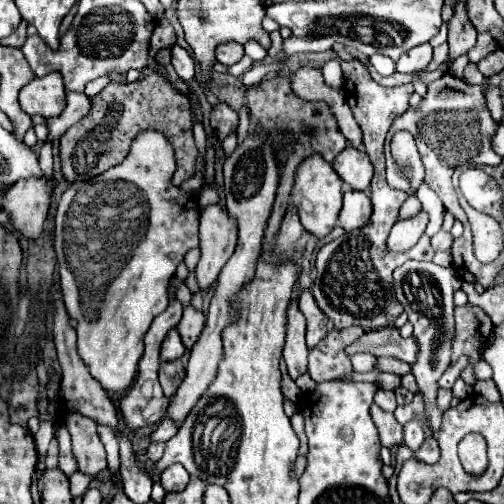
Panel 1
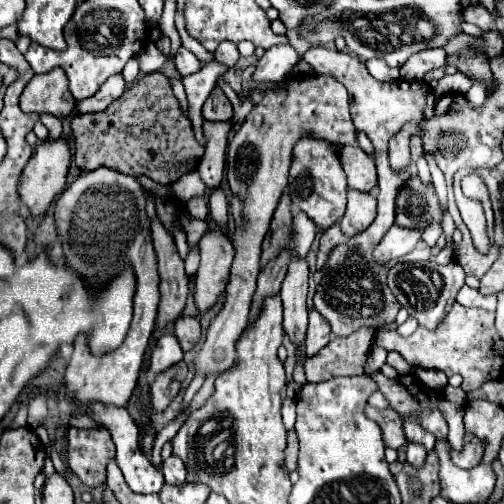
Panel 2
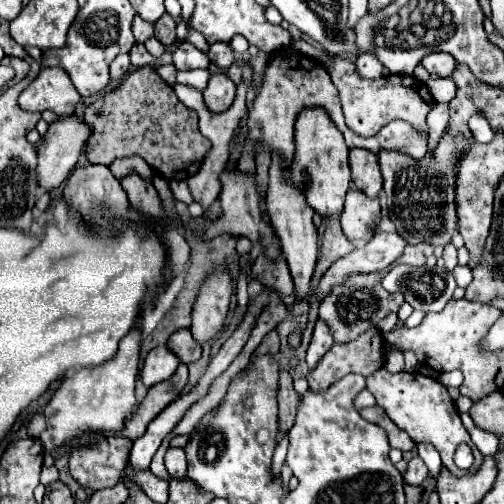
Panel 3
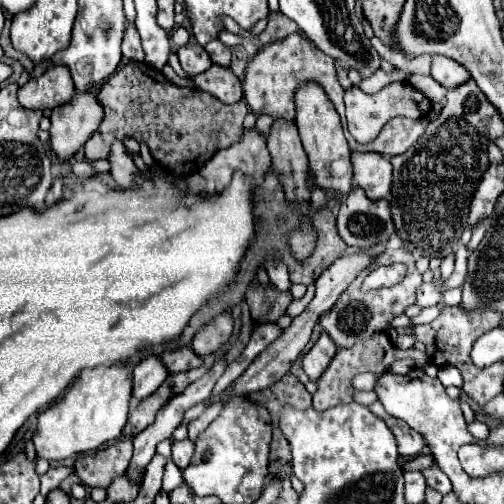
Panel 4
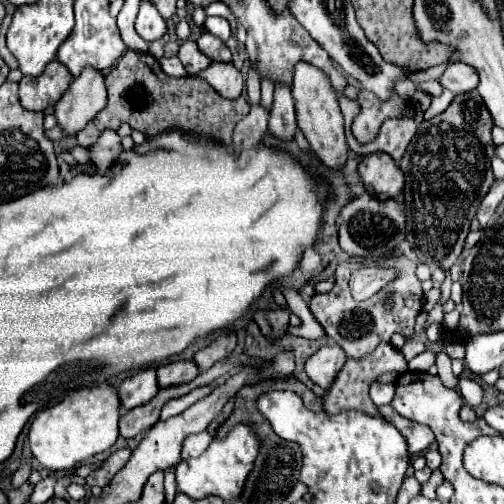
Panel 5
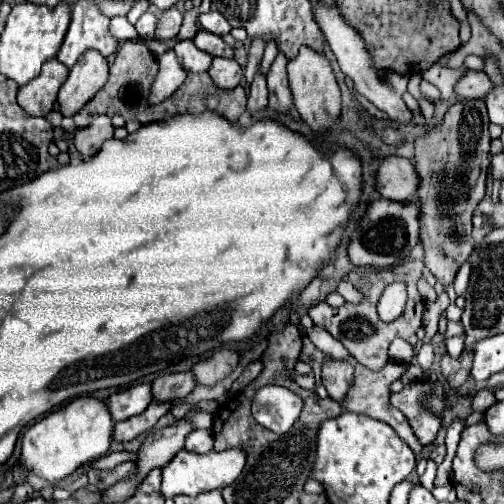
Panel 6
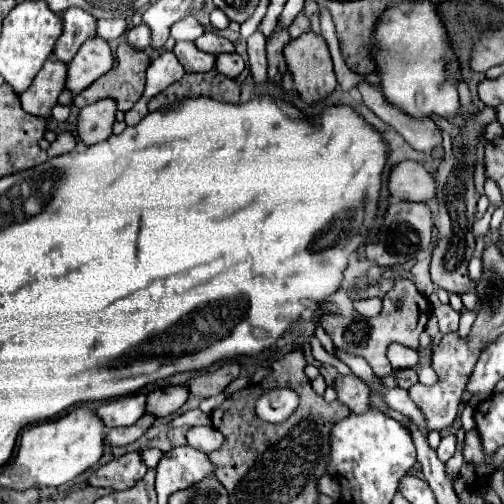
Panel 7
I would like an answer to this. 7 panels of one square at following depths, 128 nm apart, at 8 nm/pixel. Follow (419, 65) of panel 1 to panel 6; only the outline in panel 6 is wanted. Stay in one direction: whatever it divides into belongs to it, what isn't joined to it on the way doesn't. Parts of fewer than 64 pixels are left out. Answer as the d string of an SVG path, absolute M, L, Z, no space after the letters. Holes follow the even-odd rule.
M466 70L464 76L456 82L454 92L462 98L484 98L484 94L492 88L492 82L488 80L488 76L484 72L476 72L476 70Z

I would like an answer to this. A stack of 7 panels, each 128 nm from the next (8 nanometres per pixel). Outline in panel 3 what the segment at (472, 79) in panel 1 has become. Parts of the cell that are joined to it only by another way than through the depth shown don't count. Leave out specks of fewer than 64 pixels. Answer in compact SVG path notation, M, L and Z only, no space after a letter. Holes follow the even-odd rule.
M480 112L472 114L472 118L468 120L468 126L470 126L470 132L476 136L478 142L490 142L492 136L494 136L494 130L490 128L490 122L484 120L484 116Z

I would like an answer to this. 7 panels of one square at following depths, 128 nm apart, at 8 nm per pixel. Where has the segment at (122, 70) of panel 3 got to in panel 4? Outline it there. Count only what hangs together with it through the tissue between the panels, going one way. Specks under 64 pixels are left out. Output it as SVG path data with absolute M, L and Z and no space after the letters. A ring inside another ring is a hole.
M128 24L128 30L126 30L124 42L122 42L122 58L124 58L124 62L142 62L144 60L140 36L132 24Z

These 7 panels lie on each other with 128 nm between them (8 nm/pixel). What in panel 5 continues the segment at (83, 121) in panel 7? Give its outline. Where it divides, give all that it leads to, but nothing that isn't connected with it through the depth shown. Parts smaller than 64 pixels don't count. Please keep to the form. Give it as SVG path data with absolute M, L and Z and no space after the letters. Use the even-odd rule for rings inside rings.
M108 130L108 132L100 134L100 140L88 152L90 152L90 158L96 166L96 170L104 174L116 164L116 160L120 158L120 152L124 152L124 150L120 144L120 136L116 132Z

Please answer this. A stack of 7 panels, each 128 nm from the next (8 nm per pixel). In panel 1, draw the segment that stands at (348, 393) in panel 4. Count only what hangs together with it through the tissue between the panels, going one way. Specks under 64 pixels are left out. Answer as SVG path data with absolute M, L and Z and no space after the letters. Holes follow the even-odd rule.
M350 326L342 330L332 328L324 336L324 340L320 340L320 344L316 344L310 350L310 356L308 356L310 378L314 382L326 382L326 380L336 380L350 374L352 364L350 364L350 358L344 356L344 348L352 340L362 336L362 332L364 330L360 326Z

